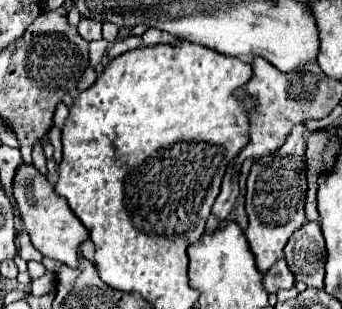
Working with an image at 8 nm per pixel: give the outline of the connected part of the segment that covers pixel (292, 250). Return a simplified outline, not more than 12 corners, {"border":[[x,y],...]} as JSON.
{"border":[[303,224],[285,246],[297,282],[323,288],[325,238]]}

